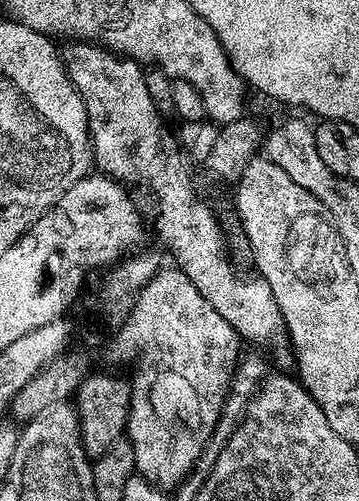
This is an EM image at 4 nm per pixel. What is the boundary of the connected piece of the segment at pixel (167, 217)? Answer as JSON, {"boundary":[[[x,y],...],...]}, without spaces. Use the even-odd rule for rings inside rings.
{"boundary":[[[74,39],[67,49],[61,50],[62,64],[74,85],[74,90],[82,96],[82,102],[90,124],[90,144],[92,146],[92,161],[98,165],[103,174],[113,177],[119,183],[133,187],[143,181],[154,196],[154,205],[158,208],[158,237],[166,244],[168,252],[174,256],[173,264],[182,270],[188,279],[192,279],[192,287],[212,303],[212,307],[237,331],[243,342],[251,341],[251,346],[259,350],[270,349],[269,356],[279,365],[279,370],[295,364],[294,351],[290,344],[290,335],[286,331],[284,315],[272,295],[272,287],[268,287],[268,279],[264,279],[257,271],[245,273],[230,262],[226,254],[226,241],[222,238],[222,229],[218,221],[206,205],[198,202],[194,189],[190,186],[190,173],[186,170],[183,150],[177,136],[170,134],[166,126],[167,118],[152,103],[152,95],[148,95],[148,83],[143,66],[130,57],[123,57],[105,49],[103,45],[95,45],[92,41]]]}

